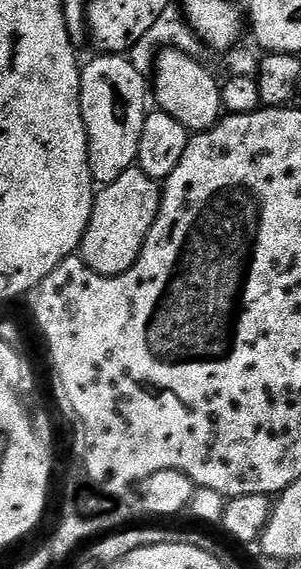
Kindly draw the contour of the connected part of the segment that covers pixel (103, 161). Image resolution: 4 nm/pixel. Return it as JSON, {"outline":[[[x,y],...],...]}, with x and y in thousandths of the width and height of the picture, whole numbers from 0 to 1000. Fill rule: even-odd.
{"outline":[[[342,93],[316,97],[302,109],[272,116],[262,137],[269,139],[269,202],[282,209],[289,225],[289,271],[302,311],[319,327],[369,325],[375,315],[402,315],[415,301],[429,301],[462,281],[462,253],[468,230],[482,223],[482,209],[495,197],[495,142],[442,118],[432,98],[389,93]]]}

